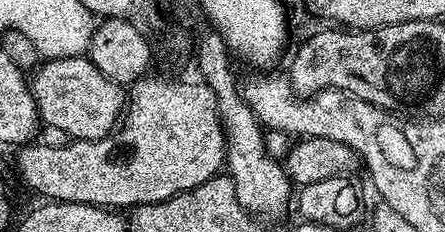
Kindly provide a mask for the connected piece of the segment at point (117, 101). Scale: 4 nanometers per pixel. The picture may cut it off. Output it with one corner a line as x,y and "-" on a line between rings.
84,55
41,62
31,72
30,86
40,123
61,128
69,140
103,139
116,130
126,106
125,88
102,74

